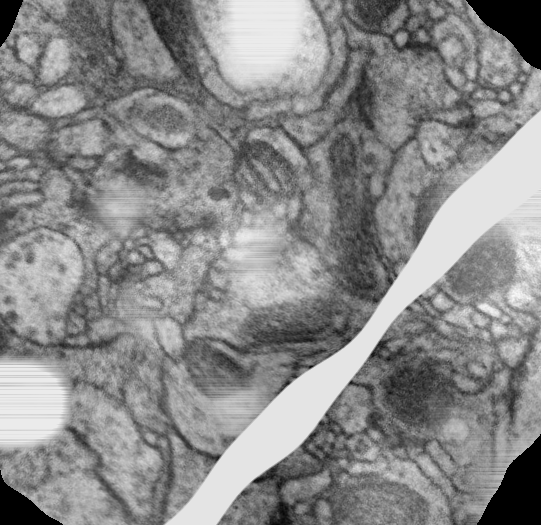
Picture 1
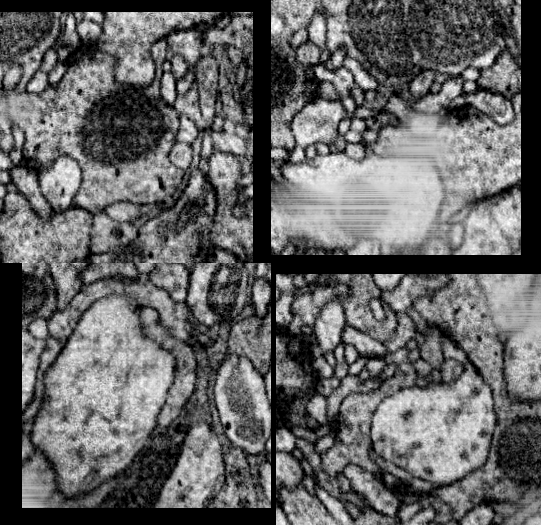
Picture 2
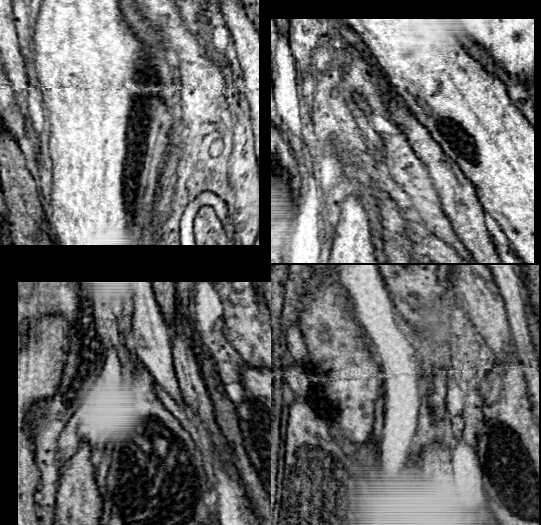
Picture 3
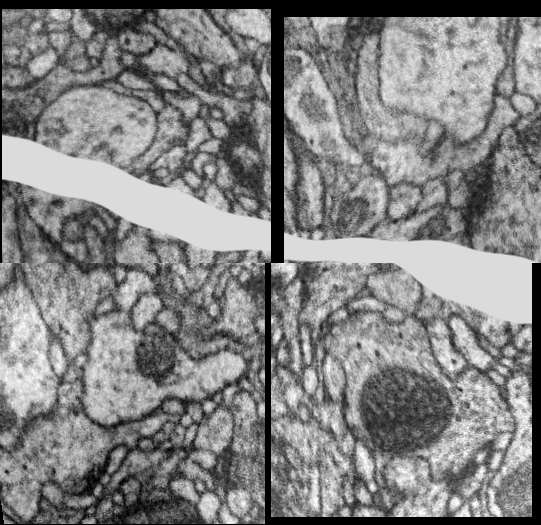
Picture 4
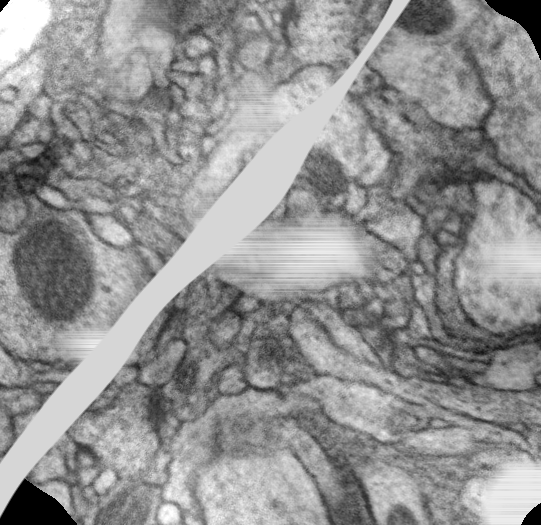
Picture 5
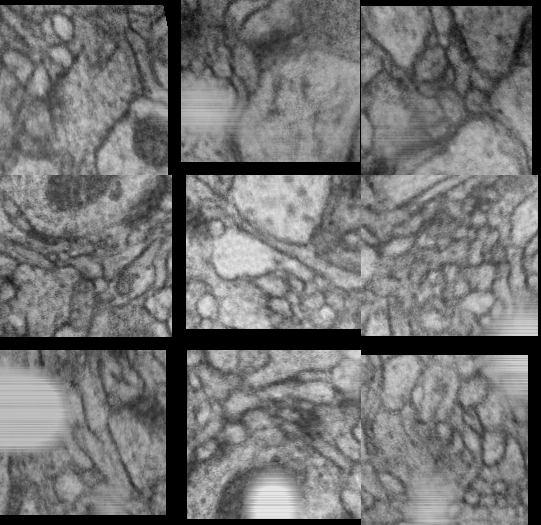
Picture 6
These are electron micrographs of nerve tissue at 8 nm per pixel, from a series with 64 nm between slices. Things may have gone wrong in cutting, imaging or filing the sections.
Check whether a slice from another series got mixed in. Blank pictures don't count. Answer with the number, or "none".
3

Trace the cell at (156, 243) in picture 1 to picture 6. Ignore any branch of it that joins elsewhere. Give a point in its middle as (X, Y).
(532, 213)

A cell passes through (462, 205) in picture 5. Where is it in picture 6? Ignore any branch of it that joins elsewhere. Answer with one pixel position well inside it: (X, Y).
(450, 99)

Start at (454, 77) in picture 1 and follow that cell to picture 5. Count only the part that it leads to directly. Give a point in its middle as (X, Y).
(72, 449)

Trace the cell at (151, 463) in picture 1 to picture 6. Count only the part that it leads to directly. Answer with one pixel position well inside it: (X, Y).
(147, 163)

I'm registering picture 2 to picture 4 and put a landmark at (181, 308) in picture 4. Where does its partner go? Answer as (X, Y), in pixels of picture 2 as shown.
(329, 245)

